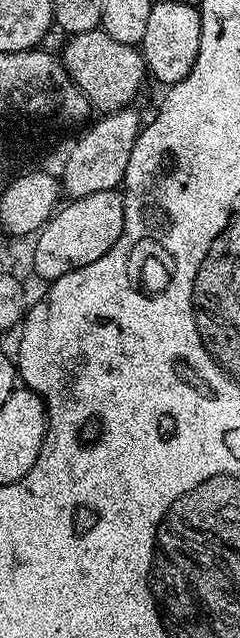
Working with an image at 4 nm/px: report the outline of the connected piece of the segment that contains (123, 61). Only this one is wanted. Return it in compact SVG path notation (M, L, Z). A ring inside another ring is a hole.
M101 28L73 33L67 40L62 52L64 69L82 91L82 95L86 95L89 106L93 110L100 109L101 114L117 113L119 109L129 108L135 102L132 100L139 95L146 78L141 50L135 45L110 39L110 35L106 35L106 31Z

